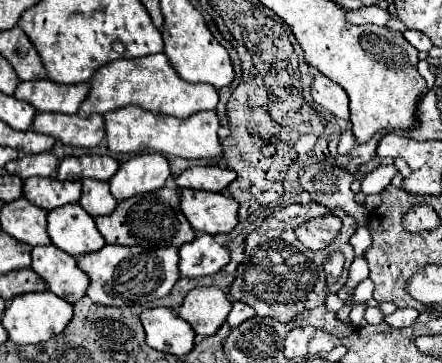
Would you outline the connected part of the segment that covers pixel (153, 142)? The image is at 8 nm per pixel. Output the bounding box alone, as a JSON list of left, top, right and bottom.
[105,105,223,159]

